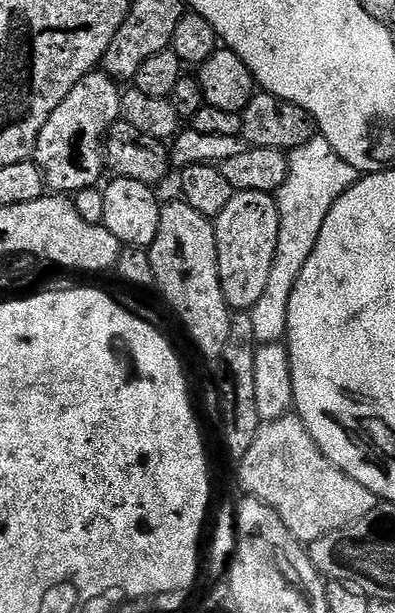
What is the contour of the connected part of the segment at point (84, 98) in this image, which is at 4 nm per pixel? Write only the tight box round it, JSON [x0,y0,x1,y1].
[35,70,122,193]

